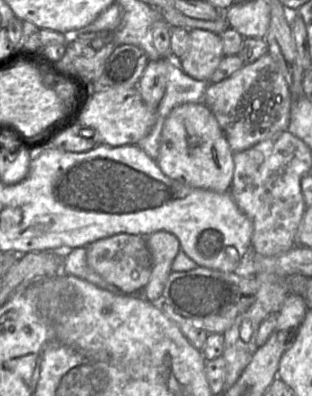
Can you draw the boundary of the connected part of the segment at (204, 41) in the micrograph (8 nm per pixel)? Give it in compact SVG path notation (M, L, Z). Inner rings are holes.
M193 29L189 31L188 50L177 63L191 78L209 82L224 56L218 34Z

